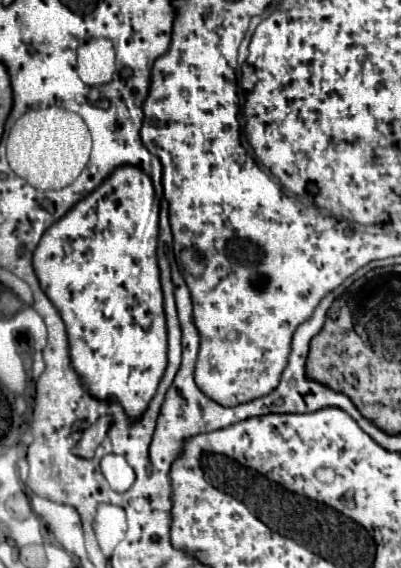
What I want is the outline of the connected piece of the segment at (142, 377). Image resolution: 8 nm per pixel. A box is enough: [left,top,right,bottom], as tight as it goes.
[34,165,166,421]

